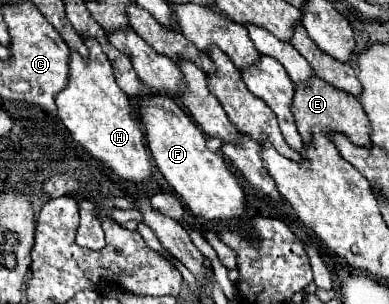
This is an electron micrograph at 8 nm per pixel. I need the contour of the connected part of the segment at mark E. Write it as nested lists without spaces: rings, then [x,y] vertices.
[[[315,78],[305,86],[295,86],[295,90],[297,92],[293,98],[293,114],[295,114],[297,130],[303,136],[303,142],[307,146],[313,144],[313,132],[311,132],[313,128],[323,130],[327,138],[331,138],[333,134],[345,134],[355,146],[365,146],[365,148],[373,146],[369,138],[369,118],[365,110],[361,110],[361,102],[357,98],[333,88],[321,78]]]

